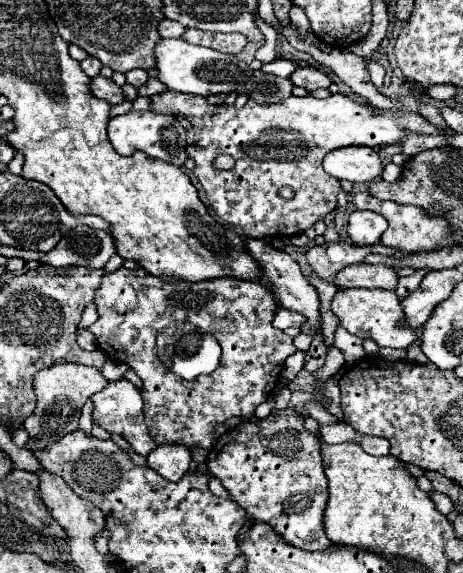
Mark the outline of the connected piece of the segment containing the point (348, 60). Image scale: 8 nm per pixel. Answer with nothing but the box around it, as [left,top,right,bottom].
[279,26,401,110]

